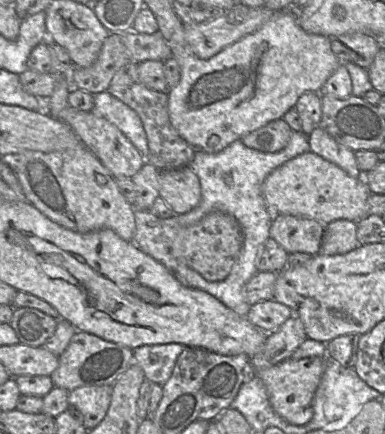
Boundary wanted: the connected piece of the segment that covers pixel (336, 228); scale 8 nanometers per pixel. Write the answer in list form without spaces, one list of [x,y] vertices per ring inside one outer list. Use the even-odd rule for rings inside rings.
[[[340,219],[324,226],[319,255],[348,253],[359,246],[357,222]]]

